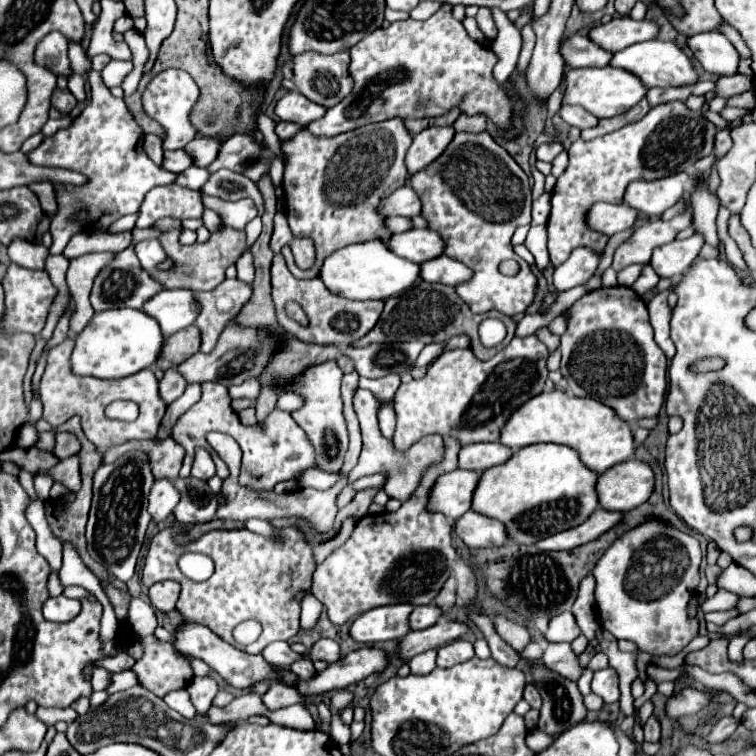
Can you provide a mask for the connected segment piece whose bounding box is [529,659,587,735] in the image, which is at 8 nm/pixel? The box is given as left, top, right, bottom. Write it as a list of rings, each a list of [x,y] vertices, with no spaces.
[[[533,659],[529,665],[533,683],[543,697],[539,729],[549,735],[559,735],[583,721],[587,709],[583,705],[583,695],[579,693],[577,683],[551,673],[551,669],[547,669],[541,659]]]

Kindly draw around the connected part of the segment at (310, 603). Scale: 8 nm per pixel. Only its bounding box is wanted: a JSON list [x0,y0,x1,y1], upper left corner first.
[301,595,323,629]

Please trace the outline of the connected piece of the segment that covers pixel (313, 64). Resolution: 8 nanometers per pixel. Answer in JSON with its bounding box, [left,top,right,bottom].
[293,51,353,107]

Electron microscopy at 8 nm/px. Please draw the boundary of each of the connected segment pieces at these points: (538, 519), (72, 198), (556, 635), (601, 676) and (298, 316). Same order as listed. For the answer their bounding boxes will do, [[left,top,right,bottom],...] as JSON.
[[473,443,599,545],[27,71,177,253],[545,611,581,643],[591,667,619,705],[285,302,308,326]]

